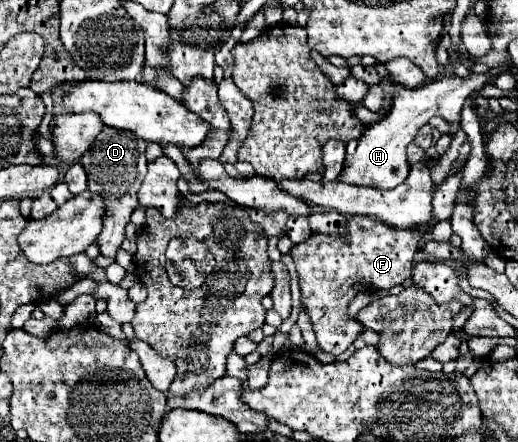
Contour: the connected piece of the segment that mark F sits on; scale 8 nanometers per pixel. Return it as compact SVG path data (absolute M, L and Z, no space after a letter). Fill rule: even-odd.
M348 218L348 240L326 234L312 234L306 242L300 242L292 248L292 260L296 264L296 272L300 278L302 298L306 298L306 308L310 312L310 320L314 324L318 346L332 356L340 356L364 330L356 320L348 318L348 298L354 298L358 292L368 288L392 288L402 284L412 276L412 262L418 252L418 242L424 234L408 234L408 230L392 230L392 226L384 226L384 222L376 222L376 218Z

